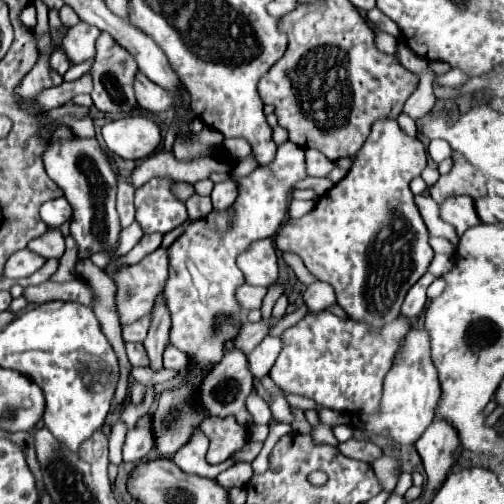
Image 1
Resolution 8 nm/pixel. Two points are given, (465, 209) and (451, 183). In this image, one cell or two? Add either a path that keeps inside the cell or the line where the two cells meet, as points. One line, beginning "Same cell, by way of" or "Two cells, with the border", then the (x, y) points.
Two cells, with the border (438, 204), (441, 204), (441, 202), (443, 200), (446, 200), (447, 198), (458, 195), (467, 195), (475, 198)

